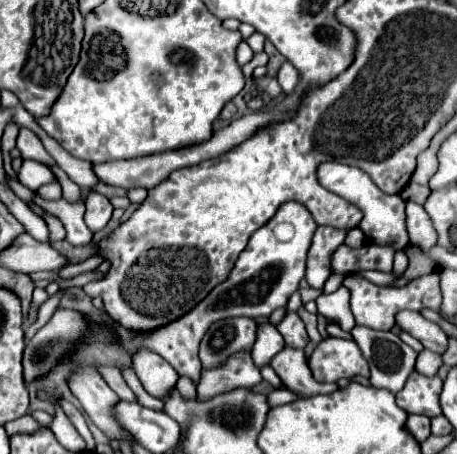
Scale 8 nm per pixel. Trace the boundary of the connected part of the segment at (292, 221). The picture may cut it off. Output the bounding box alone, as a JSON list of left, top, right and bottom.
[115,201,317,383]

